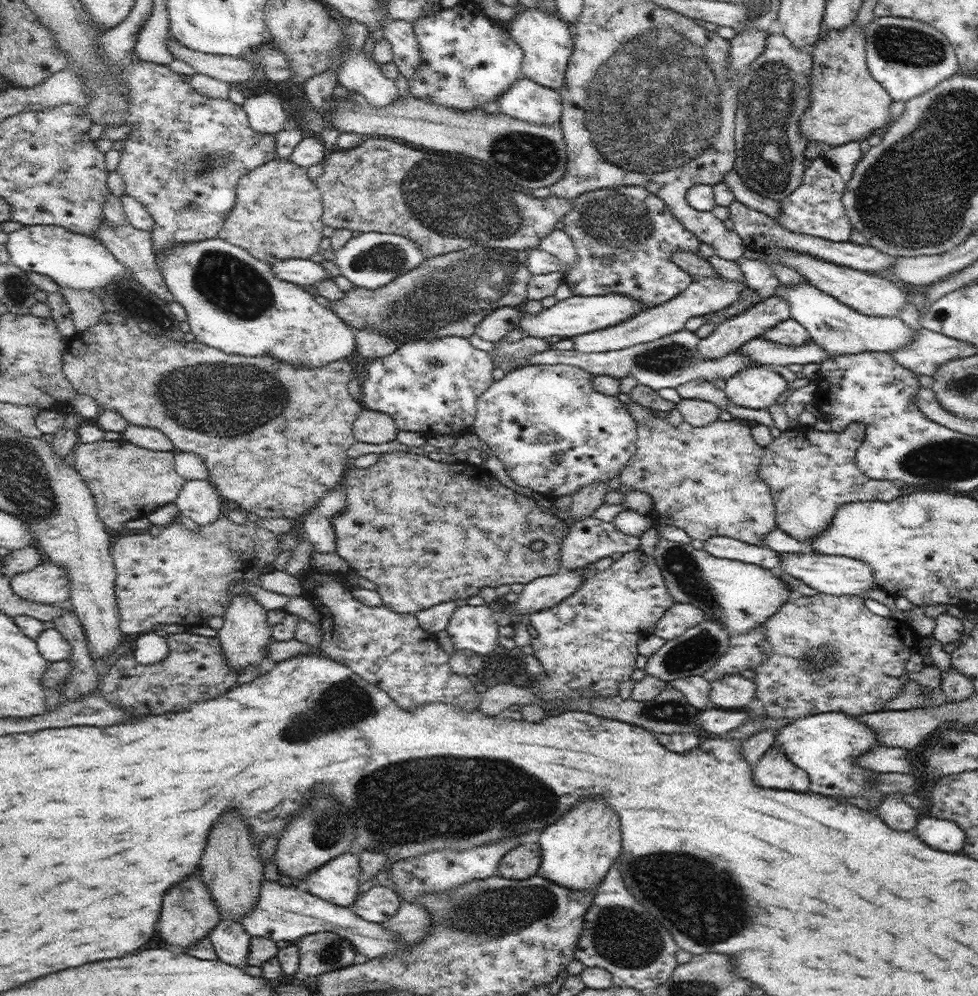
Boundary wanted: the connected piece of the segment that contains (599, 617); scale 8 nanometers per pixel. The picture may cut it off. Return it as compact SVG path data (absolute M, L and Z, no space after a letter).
M639 550L625 552L617 562L611 564L609 570L595 570L593 564L583 568L575 568L575 572L583 572L583 586L561 600L557 606L545 612L533 612L527 616L527 622L537 630L535 640L531 640L531 648L535 650L535 658L543 668L543 674L549 678L545 688L533 686L533 694L537 696L537 704L567 700L567 698L593 698L593 696L617 696L619 684L627 682L635 672L637 640L655 632L657 620L675 604L673 596L667 592L663 574L653 556L645 556Z

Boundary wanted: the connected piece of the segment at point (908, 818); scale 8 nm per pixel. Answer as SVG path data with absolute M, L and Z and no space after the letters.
M891 794L885 796L883 802L877 808L879 818L891 828L891 830L911 830L917 824L915 810L901 800L903 794Z

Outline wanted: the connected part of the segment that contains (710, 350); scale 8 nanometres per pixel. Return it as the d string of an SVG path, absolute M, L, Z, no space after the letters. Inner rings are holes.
M773 294L771 298L761 300L761 302L755 304L753 308L749 308L749 310L745 310L745 312L741 312L741 314L737 314L737 316L725 320L725 322L721 322L707 338L701 338L701 340L699 340L697 350L699 350L699 354L703 354L705 358L711 358L711 360L723 358L723 356L727 356L729 352L739 350L745 342L763 336L767 330L771 330L771 328L777 326L779 322L785 322L787 318L791 318L791 316L789 316L789 304L787 304L787 300L783 300L783 298L779 298L779 296Z

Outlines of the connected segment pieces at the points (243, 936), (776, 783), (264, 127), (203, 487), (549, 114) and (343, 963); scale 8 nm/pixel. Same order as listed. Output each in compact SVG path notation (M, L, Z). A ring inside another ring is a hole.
M219 920L219 924L209 932L207 936L215 948L215 954L221 962L245 968L247 958L249 958L249 946L251 946L251 936L243 930L241 924L231 922L231 920Z
M769 748L753 768L753 784L809 794L809 776L779 748Z
M269 92L261 96L245 98L243 110L247 114L251 130L259 134L273 134L273 136L285 128L289 114L291 114L289 108L281 106L281 98Z
M187 480L175 500L177 510L195 524L213 524L223 512L219 510L219 492L209 480Z
M519 78L503 96L499 96L497 106L503 114L517 120L527 120L533 124L553 126L561 120L561 94L557 90L539 86L529 78Z
M307 934L297 942L299 948L299 968L293 974L297 980L307 980L309 976L323 976L335 970L345 970L353 966L357 950L347 938L339 934Z

